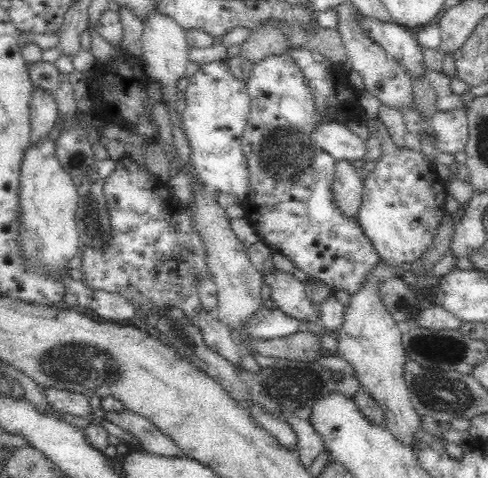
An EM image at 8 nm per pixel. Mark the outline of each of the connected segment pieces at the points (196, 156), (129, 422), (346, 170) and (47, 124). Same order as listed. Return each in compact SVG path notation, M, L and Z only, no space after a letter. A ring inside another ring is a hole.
M230 61L203 63L189 78L186 108L180 117L180 131L190 147L190 165L204 185L226 194L235 194L245 204L248 192L248 167L242 153L241 138L251 109L244 80L230 73Z
M124 408L120 411L106 413L106 418L122 427L139 443L140 450L145 454L178 457L181 451L168 436L162 435L150 421L142 415Z
M335 160L333 196L336 206L346 216L355 216L362 200L362 178L360 170L350 160Z
M35 87L29 101L29 119L31 120L30 146L54 128L58 116L58 105L51 92Z

